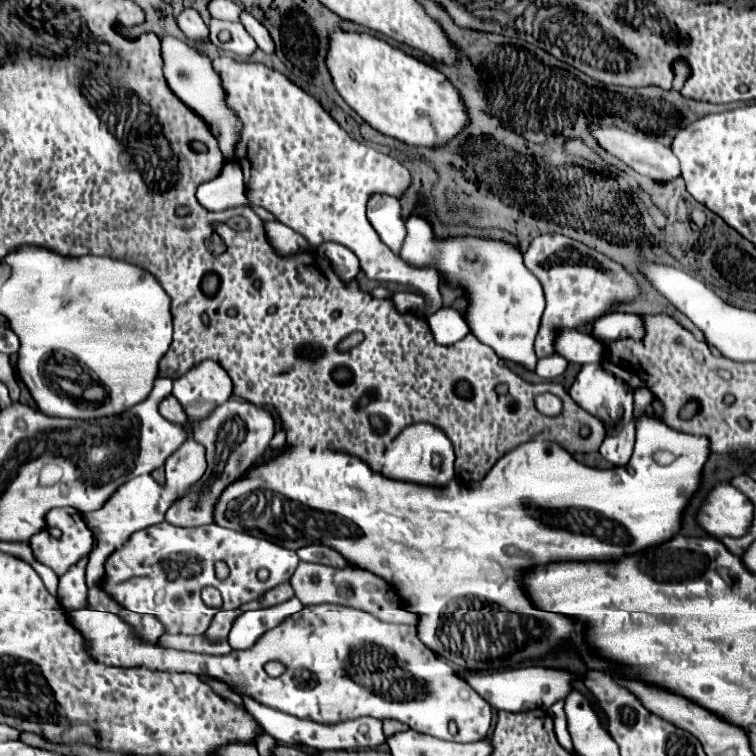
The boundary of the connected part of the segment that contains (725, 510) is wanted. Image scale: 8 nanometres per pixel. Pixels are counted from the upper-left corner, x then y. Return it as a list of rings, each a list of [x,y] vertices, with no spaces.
[[[718,484],[698,514],[700,526],[716,538],[746,534],[752,522],[752,504],[732,484]]]

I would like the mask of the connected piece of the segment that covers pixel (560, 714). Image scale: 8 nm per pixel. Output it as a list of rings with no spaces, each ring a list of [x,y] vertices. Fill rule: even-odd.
[[[564,700],[557,701],[553,704],[550,708],[550,712],[558,742],[562,744],[566,750],[572,750],[572,742],[570,742],[570,736],[568,736],[567,719],[564,712]]]

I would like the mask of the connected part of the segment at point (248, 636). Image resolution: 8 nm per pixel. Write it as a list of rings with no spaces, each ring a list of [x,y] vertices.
[[[292,598],[280,606],[274,608],[262,608],[262,610],[252,610],[252,612],[244,612],[242,616],[238,616],[232,624],[230,630],[230,646],[234,650],[248,650],[250,646],[256,644],[256,640],[266,632],[276,628],[278,624],[282,624],[282,620],[286,620],[288,616],[296,614],[302,610],[302,604],[298,598]]]

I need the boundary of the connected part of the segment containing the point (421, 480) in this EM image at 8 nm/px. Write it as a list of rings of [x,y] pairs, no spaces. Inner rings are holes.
[[[412,424],[404,428],[398,438],[386,450],[386,460],[382,466],[382,476],[394,478],[400,482],[414,482],[420,486],[446,486],[454,478],[454,450],[446,434],[432,424]],[[438,454],[442,464],[438,468],[432,466],[432,456]]]

